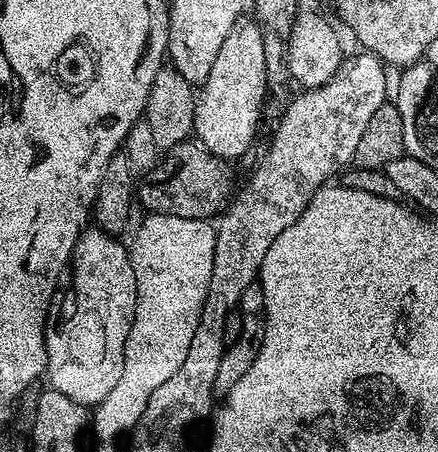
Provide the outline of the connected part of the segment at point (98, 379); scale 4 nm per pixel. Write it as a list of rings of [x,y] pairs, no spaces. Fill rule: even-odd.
[[[98,228],[84,229],[80,234],[75,252],[71,256],[69,282],[75,289],[75,311],[63,326],[60,338],[47,338],[47,369],[50,389],[69,396],[77,404],[88,408],[98,406],[99,401],[117,384],[123,371],[123,349],[131,331],[131,318],[135,315],[135,277],[131,267],[131,256],[126,245],[117,242],[112,235]]]

